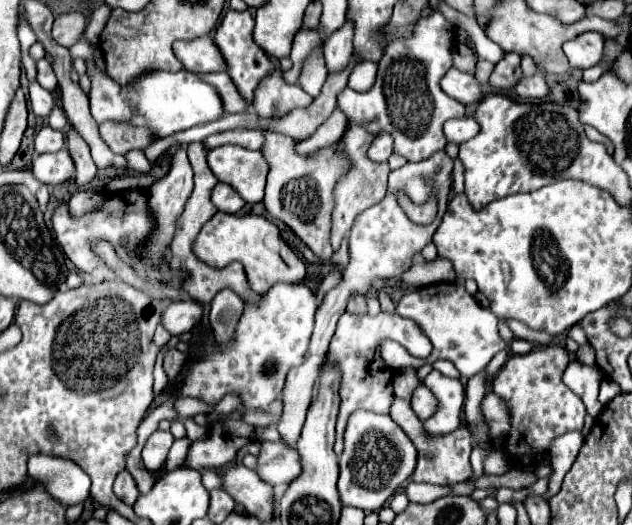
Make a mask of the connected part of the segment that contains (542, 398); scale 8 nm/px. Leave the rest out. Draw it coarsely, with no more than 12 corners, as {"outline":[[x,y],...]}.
{"outline":[[560,345],[512,355],[490,391],[506,401],[512,463],[582,429]]}

